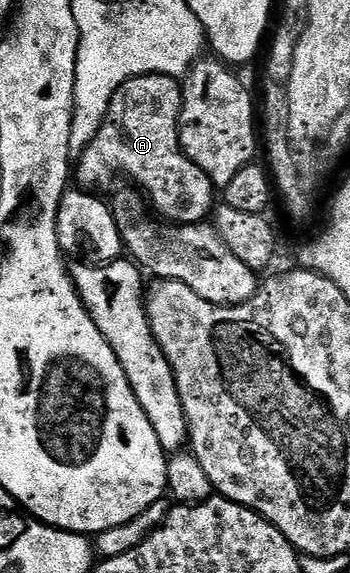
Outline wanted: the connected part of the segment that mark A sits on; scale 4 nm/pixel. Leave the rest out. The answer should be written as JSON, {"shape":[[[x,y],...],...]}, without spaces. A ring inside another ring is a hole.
{"shape":[[[140,75],[128,79],[109,102],[109,110],[101,125],[101,132],[85,148],[80,160],[75,163],[75,183],[80,190],[100,192],[100,187],[109,187],[113,178],[122,171],[130,175],[145,190],[148,206],[162,220],[178,225],[183,223],[205,223],[214,210],[215,188],[207,173],[186,157],[181,150],[181,88],[182,84],[172,75]]]}

